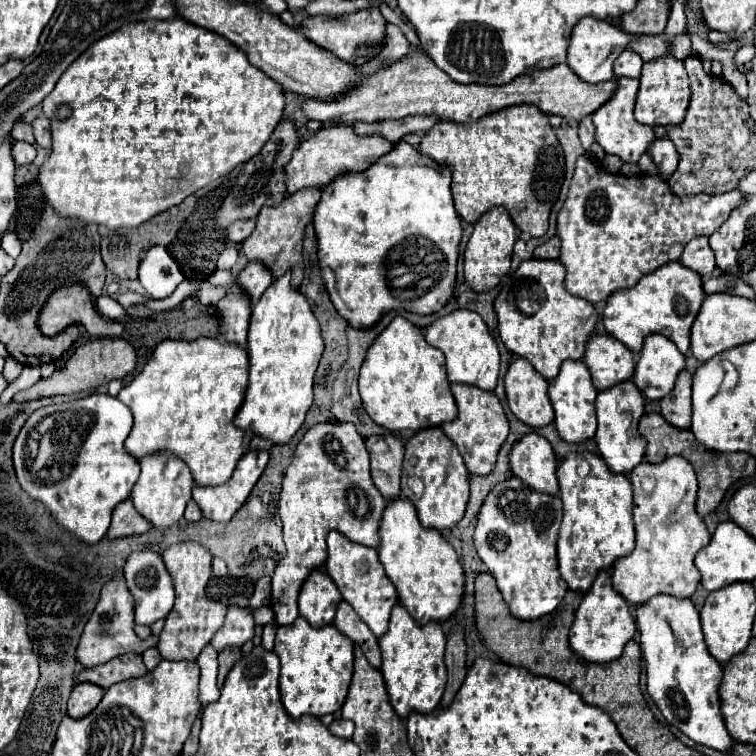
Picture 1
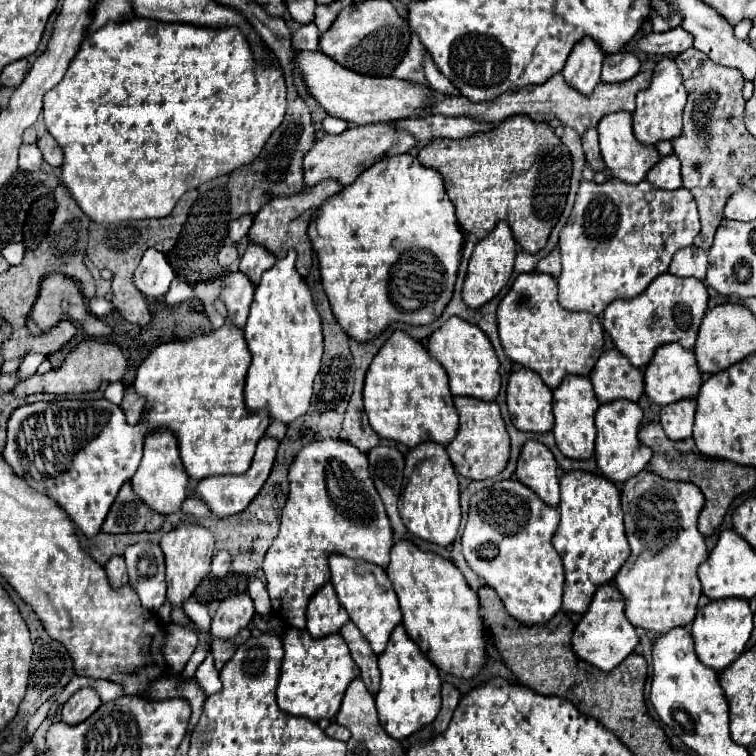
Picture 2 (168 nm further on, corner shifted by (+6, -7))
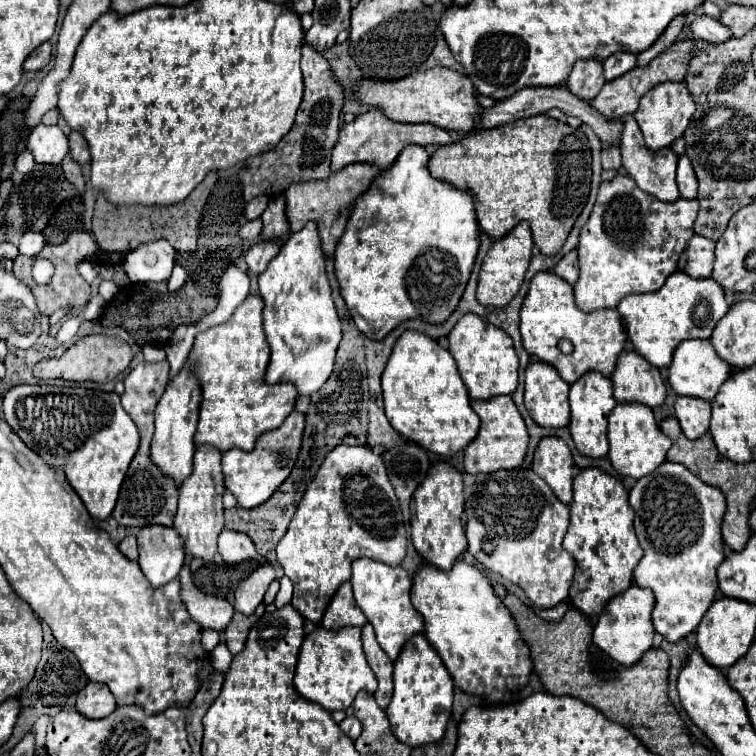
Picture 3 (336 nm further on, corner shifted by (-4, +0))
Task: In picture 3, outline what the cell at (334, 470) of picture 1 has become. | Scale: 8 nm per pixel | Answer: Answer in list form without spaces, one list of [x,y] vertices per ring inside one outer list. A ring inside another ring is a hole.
[[[339,445],[333,451],[329,451],[315,479],[309,483],[297,507],[297,513],[289,523],[287,533],[277,545],[277,561],[281,563],[285,575],[295,585],[295,593],[291,599],[293,607],[299,609],[299,613],[309,621],[319,623],[339,585],[351,579],[351,563],[355,559],[367,557],[395,567],[401,565],[401,561],[405,559],[405,551],[407,551],[407,533],[399,501],[387,477],[381,455],[375,455],[369,447]]]

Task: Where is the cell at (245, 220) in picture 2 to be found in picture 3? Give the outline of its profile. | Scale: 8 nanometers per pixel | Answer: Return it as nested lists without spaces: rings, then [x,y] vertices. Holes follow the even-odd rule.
[[[263,195],[253,197],[253,201],[249,201],[249,205],[247,205],[247,209],[245,209],[247,219],[257,219],[257,217],[261,217],[261,213],[263,213],[265,207],[267,207],[267,203],[269,203],[269,197],[263,197]]]

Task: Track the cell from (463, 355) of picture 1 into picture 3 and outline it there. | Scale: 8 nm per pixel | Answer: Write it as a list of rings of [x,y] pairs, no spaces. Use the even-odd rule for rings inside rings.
[[[467,313],[459,319],[459,323],[449,333],[449,351],[459,367],[461,379],[465,381],[471,399],[493,399],[497,395],[511,395],[517,389],[517,375],[519,375],[519,357],[513,349],[511,337],[483,321],[479,315]]]

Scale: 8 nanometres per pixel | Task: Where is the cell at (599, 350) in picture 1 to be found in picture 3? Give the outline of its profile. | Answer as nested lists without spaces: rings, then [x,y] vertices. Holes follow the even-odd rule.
[[[635,351],[619,355],[611,381],[617,403],[643,403],[651,409],[665,403],[667,387],[659,369],[649,365]]]

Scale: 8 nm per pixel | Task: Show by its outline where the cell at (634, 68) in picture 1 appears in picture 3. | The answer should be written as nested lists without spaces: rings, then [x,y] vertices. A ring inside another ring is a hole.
[[[615,53],[603,61],[603,75],[607,81],[613,81],[621,77],[623,73],[631,71],[635,67],[635,55],[633,53]]]

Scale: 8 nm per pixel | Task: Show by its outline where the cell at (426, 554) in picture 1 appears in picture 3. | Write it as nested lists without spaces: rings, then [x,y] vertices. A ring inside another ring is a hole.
[[[457,561],[449,571],[421,565],[413,581],[411,601],[425,619],[429,643],[437,649],[461,691],[487,697],[487,705],[517,701],[519,689],[527,685],[529,675],[533,673],[531,651],[509,609],[477,567],[467,565],[465,561]]]

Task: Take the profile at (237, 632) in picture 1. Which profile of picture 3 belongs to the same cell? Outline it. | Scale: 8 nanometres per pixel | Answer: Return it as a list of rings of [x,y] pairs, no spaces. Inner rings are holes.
[[[271,563],[259,565],[247,579],[243,579],[239,583],[239,587],[235,589],[235,611],[243,613],[243,615],[251,615],[257,605],[263,601],[263,595],[269,587],[269,583],[275,579],[275,569]]]

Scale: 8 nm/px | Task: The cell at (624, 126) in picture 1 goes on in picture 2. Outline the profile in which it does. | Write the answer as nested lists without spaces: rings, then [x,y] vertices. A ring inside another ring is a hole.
[[[613,112],[613,114],[605,116],[605,120],[601,120],[601,124],[597,124],[597,132],[599,132],[599,146],[601,146],[601,156],[603,156],[605,166],[613,172],[615,178],[619,178],[623,182],[637,184],[637,182],[645,180],[647,170],[659,160],[655,146],[649,146],[649,144],[645,146],[633,136],[631,112]]]

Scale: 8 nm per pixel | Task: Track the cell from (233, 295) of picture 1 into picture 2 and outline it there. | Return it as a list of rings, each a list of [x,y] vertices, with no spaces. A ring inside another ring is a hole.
[[[229,272],[221,278],[221,292],[219,292],[219,300],[225,304],[227,308],[227,320],[237,326],[243,328],[249,316],[249,306],[253,300],[253,284],[249,284],[249,278],[241,276],[241,272]]]

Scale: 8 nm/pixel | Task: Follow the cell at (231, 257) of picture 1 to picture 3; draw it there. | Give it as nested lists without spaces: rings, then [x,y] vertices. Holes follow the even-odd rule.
[[[261,219],[247,221],[247,223],[241,227],[239,235],[241,235],[241,239],[247,239],[247,241],[257,241],[257,239],[259,239],[259,233],[261,233],[261,227],[263,227]]]

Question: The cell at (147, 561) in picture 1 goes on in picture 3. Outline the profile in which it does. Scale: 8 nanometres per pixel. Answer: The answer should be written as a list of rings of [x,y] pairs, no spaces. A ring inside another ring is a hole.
[[[149,525],[137,535],[139,565],[153,587],[161,587],[175,579],[183,567],[183,539],[173,527]]]

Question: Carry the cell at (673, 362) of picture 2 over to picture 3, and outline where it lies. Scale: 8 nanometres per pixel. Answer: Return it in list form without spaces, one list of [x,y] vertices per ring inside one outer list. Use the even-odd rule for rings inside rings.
[[[687,339],[677,347],[673,355],[673,361],[669,365],[669,383],[679,395],[691,395],[705,401],[713,401],[721,383],[725,383],[731,373],[733,373],[733,367],[727,365],[727,361],[723,361],[715,353],[709,339],[703,339],[703,341]]]

